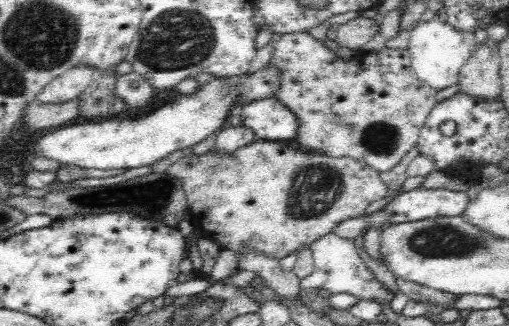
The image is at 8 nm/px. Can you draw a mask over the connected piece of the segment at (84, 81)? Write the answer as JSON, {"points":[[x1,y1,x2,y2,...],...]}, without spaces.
{"points":[[71,68,65,74,54,78,37,94,36,100,42,104,65,104,78,97,90,86,97,76,91,68]]}

